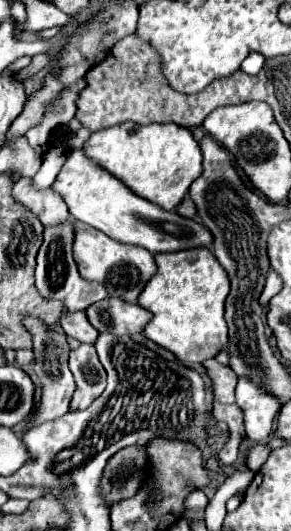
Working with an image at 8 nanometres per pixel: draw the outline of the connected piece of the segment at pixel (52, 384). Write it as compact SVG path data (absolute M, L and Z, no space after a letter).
M26 319L24 325L32 331L32 337L34 337L34 371L40 379L40 385L42 385L42 399L34 407L34 411L30 413L28 423L26 423L26 431L30 431L46 421L60 419L62 415L72 411L70 401L72 401L72 393L76 389L76 383L74 383L72 371L68 369L68 351L70 349L66 343L66 335L62 331L46 329L38 319Z

